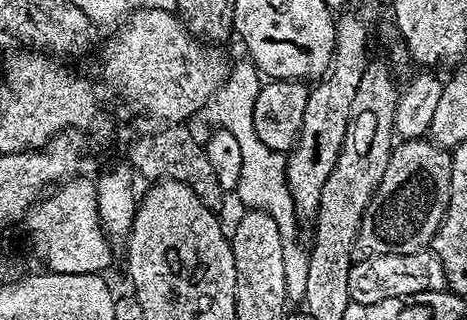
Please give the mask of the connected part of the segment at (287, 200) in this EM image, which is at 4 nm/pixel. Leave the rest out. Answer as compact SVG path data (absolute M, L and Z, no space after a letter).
M243 59L231 66L227 79L213 97L213 106L216 105L217 124L228 131L237 140L241 148L242 170L239 175L239 183L236 195L247 208L271 215L276 221L281 239L283 240L284 253L284 277L286 279L286 291L288 299L296 303L303 302L306 293L307 272L309 271L308 252L304 247L293 241L300 227L293 205L293 197L290 195L288 180L285 177L287 158L285 154L274 152L262 143L254 131L253 115L254 102L258 97L258 91L262 84L259 70L251 60Z

